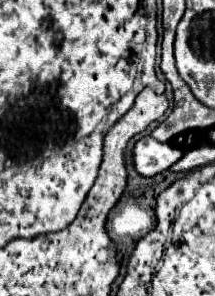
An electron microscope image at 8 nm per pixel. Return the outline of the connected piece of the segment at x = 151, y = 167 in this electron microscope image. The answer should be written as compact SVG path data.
M143 137L135 143L135 169L145 177L153 177L167 171L181 157L181 149L171 147L167 143L159 143L153 137Z

